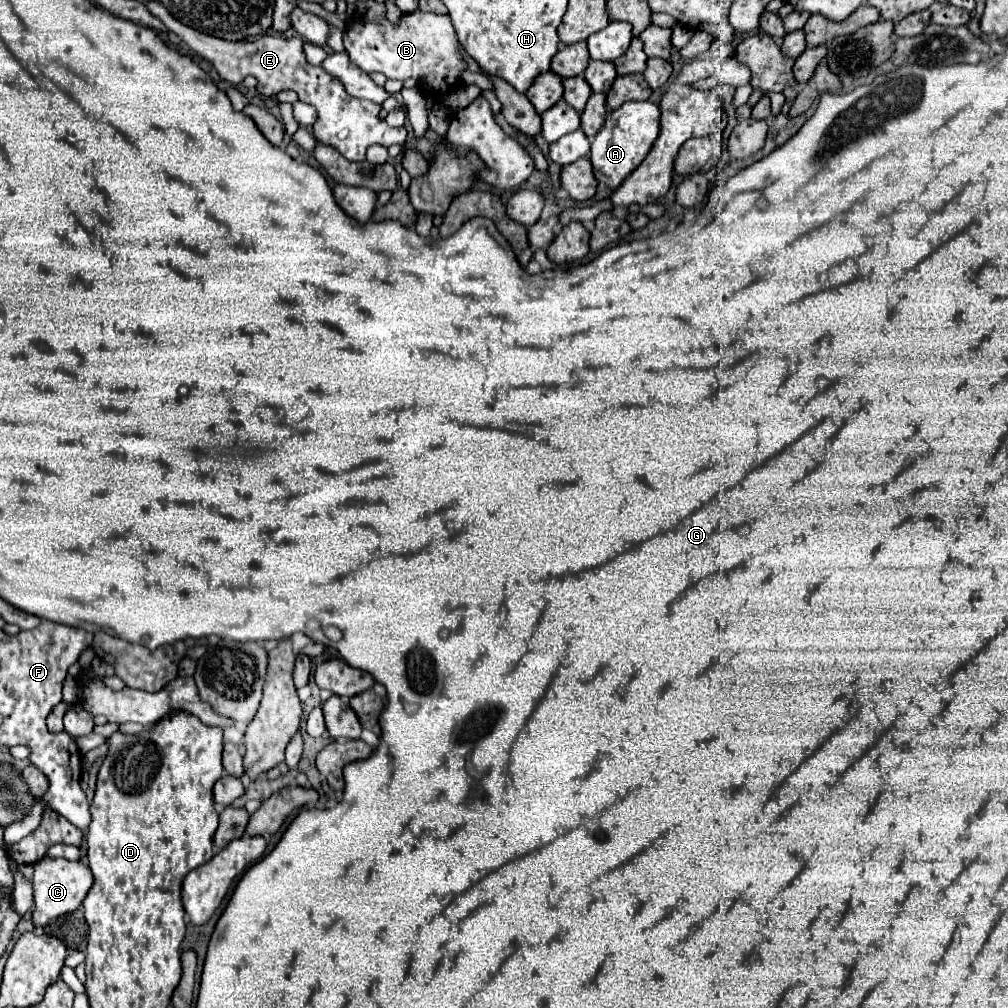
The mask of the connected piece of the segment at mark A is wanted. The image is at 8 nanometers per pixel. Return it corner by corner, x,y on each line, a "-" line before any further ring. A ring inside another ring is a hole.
626,102
620,108
616,108
604,122
602,130
592,142
590,160
594,166
594,176
616,190
626,176
630,176
640,162
650,152
652,144
656,142
660,134
660,104
658,102

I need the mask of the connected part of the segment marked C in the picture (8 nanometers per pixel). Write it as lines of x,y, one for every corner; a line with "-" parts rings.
42,858
40,862
36,862
34,864
34,878
32,878
32,884
34,884
32,924
34,926
48,926
50,922
58,920
60,916
78,910
84,896
92,888
92,882
94,882
92,872
82,862
70,862
64,858
58,858
58,860

